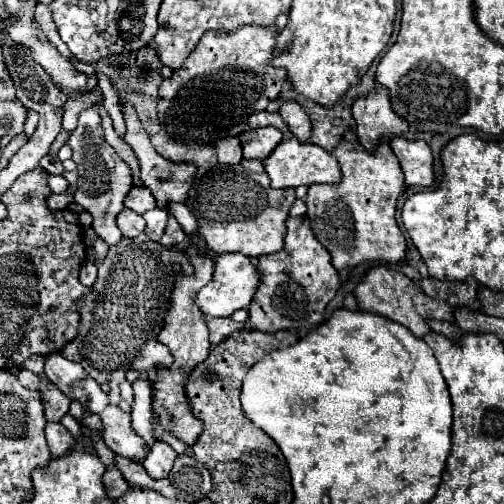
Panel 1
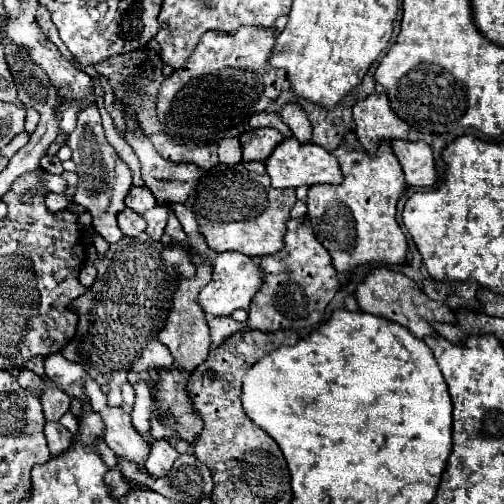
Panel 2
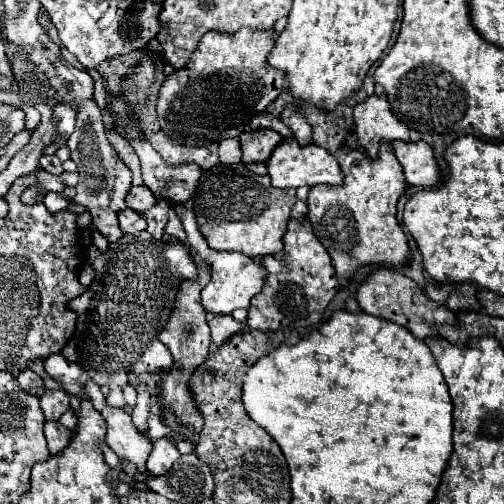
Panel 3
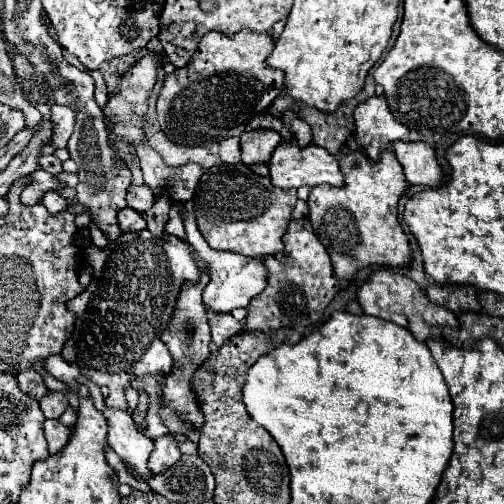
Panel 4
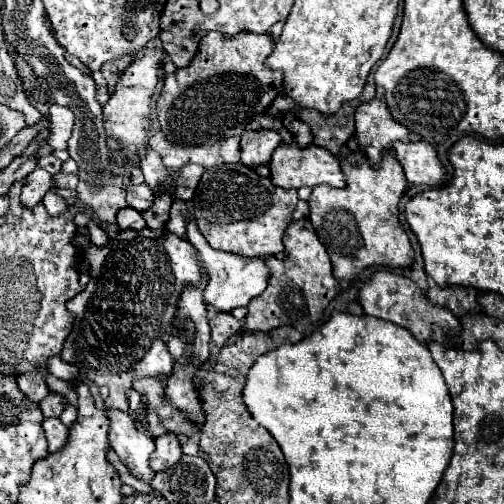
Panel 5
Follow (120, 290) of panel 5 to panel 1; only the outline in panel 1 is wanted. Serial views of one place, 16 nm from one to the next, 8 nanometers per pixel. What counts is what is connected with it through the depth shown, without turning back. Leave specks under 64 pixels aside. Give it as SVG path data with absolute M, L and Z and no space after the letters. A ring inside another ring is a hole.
M144 234L122 238L108 250L106 260L98 264L98 280L82 300L80 334L60 350L64 358L82 364L98 384L110 384L110 402L114 404L120 402L118 384L126 378L128 370L142 372L160 364L172 364L170 350L156 340L170 304L172 264L180 264L184 274L192 274L184 252L162 250L158 242L150 242Z

